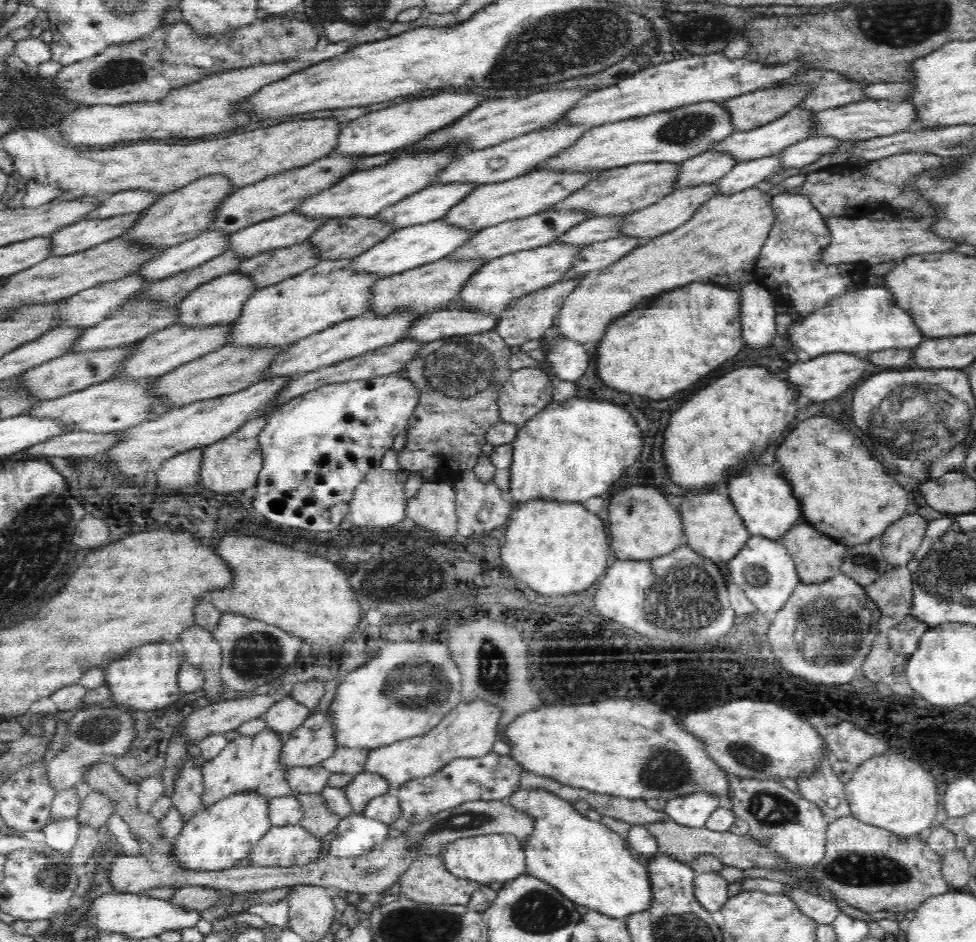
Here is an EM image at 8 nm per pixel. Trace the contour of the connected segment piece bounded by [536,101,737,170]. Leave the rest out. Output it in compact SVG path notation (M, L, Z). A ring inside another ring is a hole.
M702 101L657 113L637 116L626 120L619 120L591 128L566 152L560 152L558 156L538 164L536 169L542 167L556 167L556 169L585 169L586 167L614 168L631 165L639 162L668 161L682 163L694 158L703 152L714 149L722 141L727 140L736 132L732 109L726 106L724 101Z

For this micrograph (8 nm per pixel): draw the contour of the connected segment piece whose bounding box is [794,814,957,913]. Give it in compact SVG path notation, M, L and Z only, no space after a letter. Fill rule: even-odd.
M852 814L848 817L839 818L836 820L836 822L832 822L828 833L828 845L824 860L816 864L816 871L810 873L810 879L806 880L806 884L802 883L794 885L800 885L800 887L804 887L804 889L814 890L814 893L824 894L825 897L829 898L831 897L830 894L833 894L833 897L844 900L846 903L848 903L848 905L865 913L874 913L878 911L890 911L894 913L914 911L918 909L924 902L926 902L928 898L941 896L941 894L957 890L954 888L954 886L950 885L948 879L944 877L944 874L942 874L943 855L938 854L935 850L930 849L930 846L921 840L917 834L912 836L898 835L892 832L892 830L886 830L884 828L880 828L880 826L866 824L865 822L858 820L858 818Z

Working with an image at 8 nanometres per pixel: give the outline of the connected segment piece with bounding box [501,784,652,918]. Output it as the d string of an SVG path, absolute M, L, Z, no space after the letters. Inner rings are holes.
M518 788L501 800L506 807L532 819L532 832L526 836L523 849L527 872L558 889L576 905L603 914L624 918L642 912L650 904L651 892L642 859L627 848L624 838L583 816L572 801L545 788Z

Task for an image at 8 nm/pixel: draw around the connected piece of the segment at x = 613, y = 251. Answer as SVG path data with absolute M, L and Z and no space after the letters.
M620 235L594 241L580 254L580 260L576 267L569 272L569 276L600 272L650 239L652 238L644 238L640 235Z

